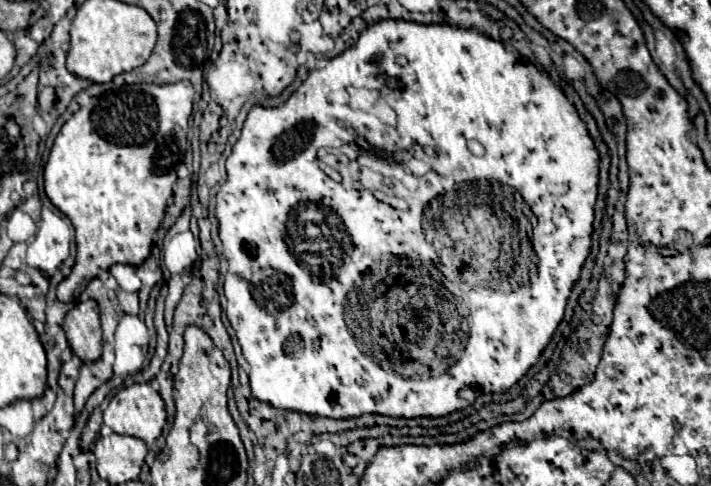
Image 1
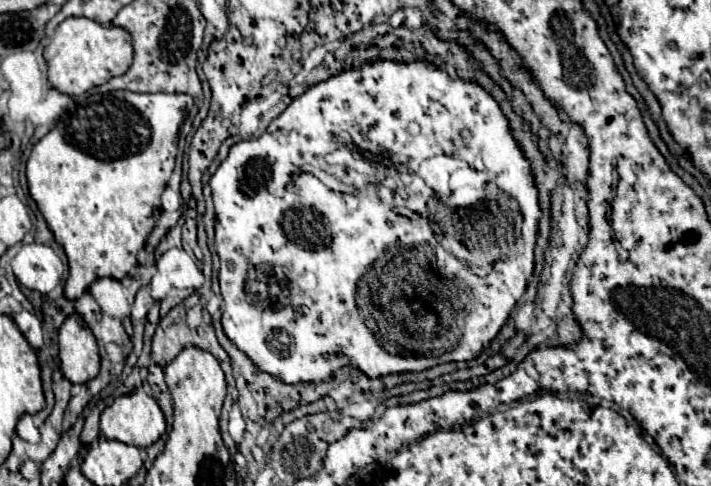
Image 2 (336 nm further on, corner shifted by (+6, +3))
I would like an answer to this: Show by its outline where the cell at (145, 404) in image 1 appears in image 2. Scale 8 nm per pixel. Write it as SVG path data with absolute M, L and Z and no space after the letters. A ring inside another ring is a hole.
M136 389L128 395L114 399L114 403L102 411L100 429L108 439L116 439L126 445L144 449L152 445L154 441L158 441L158 437L166 431L166 421L164 421L164 413L160 411L158 403L150 395L146 395L144 389Z

